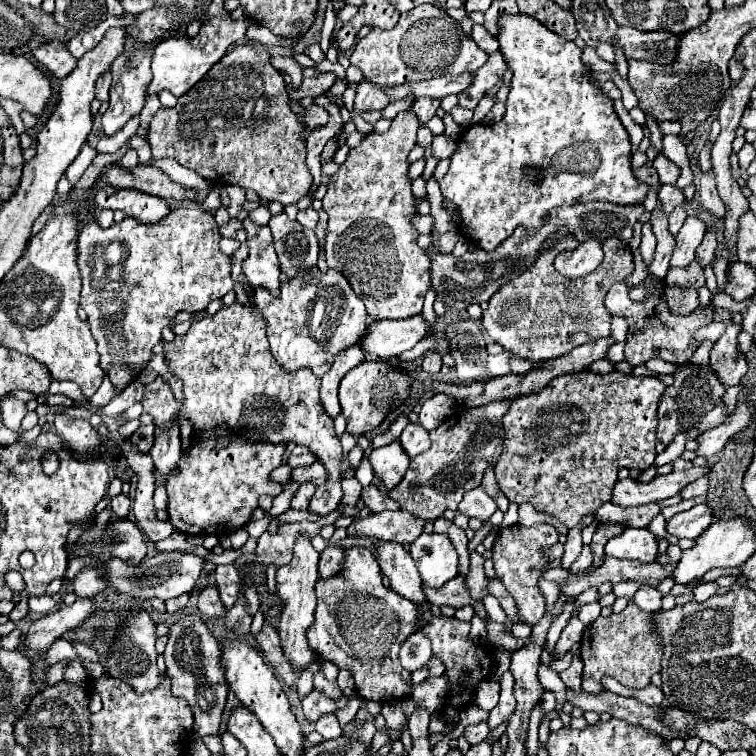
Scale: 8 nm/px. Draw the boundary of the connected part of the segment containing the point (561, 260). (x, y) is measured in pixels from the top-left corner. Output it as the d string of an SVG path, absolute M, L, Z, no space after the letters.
M587 240L573 252L561 252L555 258L555 268L567 278L579 278L591 274L603 260L601 244L595 240Z

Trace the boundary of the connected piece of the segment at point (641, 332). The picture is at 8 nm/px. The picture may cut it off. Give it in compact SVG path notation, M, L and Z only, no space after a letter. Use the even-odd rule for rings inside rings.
M647 276L645 286L649 288L651 296L637 304L629 300L629 286L625 282L617 282L611 286L611 290L607 292L605 298L605 306L613 316L625 316L629 322L629 332L627 332L627 346L625 346L625 360L631 366L637 364L645 364L651 358L661 358L667 360L671 364L685 364L689 362L689 358L693 356L693 352L697 350L695 338L693 334L697 332L697 328L709 324L713 320L715 310L711 306L699 306L695 312L691 312L689 316L675 316L669 312L665 298L661 296L665 286L663 282L657 282L653 276Z

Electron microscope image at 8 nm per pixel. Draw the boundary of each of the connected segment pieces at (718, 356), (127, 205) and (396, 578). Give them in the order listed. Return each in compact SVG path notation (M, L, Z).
M729 322L723 336L711 348L709 366L713 366L713 372L717 374L717 378L721 378L721 382L727 388L739 384L747 372L747 360L739 352L737 344L737 336L741 330L743 330L741 324Z
M119 190L111 196L107 192L97 192L95 196L97 208L111 208L111 210L121 210L127 216L139 220L139 222L159 222L165 218L165 214L171 212L169 204L161 198L153 198L145 192L139 190Z
M373 540L373 548L377 550L377 562L383 576L387 576L391 582L391 590L415 604L425 604L427 600L421 592L421 576L411 554L397 542Z

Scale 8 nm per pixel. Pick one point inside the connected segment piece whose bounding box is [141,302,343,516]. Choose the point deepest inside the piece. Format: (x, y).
(230, 375)

